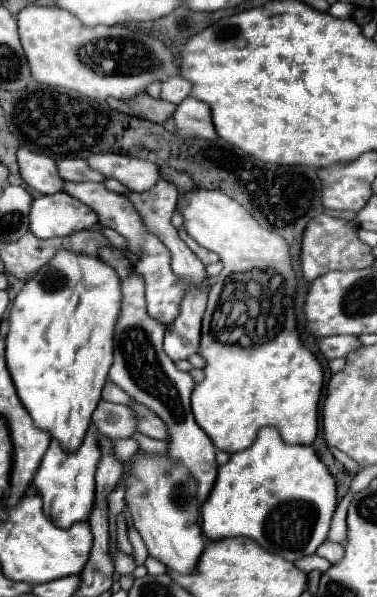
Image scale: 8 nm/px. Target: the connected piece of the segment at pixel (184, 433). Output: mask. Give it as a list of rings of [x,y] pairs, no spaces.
[[[130,274],[122,282],[122,314],[116,324],[114,332],[114,364],[110,368],[108,378],[118,384],[128,396],[132,396],[136,402],[148,406],[152,412],[156,412],[168,426],[170,438],[168,438],[168,456],[176,460],[180,466],[188,468],[190,476],[196,480],[196,500],[200,500],[200,508],[204,500],[210,496],[218,464],[214,460],[216,448],[208,434],[196,424],[190,408],[190,394],[194,388],[194,380],[188,372],[182,372],[176,368],[176,364],[164,354],[162,338],[164,338],[166,326],[156,322],[146,312],[146,300],[144,300],[144,282],[138,274]]]

